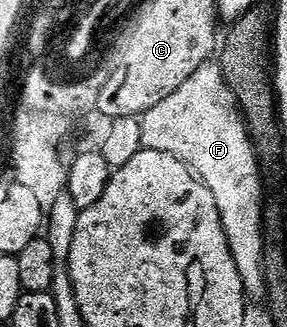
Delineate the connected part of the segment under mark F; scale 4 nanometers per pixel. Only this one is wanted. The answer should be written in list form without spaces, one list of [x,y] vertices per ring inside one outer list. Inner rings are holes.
[[[207,63],[203,65],[201,69],[196,71],[196,75],[192,75],[179,87],[177,93],[168,95],[168,99],[164,99],[162,105],[152,107],[152,111],[142,114],[140,118],[142,122],[142,147],[152,151],[163,149],[166,153],[181,157],[184,164],[190,166],[197,177],[206,184],[208,191],[212,191],[212,199],[216,199],[216,207],[220,211],[224,235],[228,239],[228,247],[232,251],[232,259],[236,263],[236,271],[240,271],[240,279],[242,280],[242,285],[246,288],[246,296],[250,299],[254,299],[254,297],[262,299],[266,296],[266,279],[262,270],[262,257],[266,254],[268,244],[267,238],[262,238],[262,225],[264,226],[262,176],[264,176],[264,173],[259,166],[258,156],[254,153],[254,144],[250,142],[250,135],[245,120],[231,108],[232,110],[226,109],[223,111],[222,122],[219,125],[213,125],[212,122],[206,121],[203,125],[195,127],[194,134],[190,134],[190,129],[186,125],[182,125],[177,129],[177,125],[182,121],[182,109],[178,105],[186,105],[189,101],[214,101],[221,93],[225,94],[226,92],[226,83],[222,80],[222,74],[217,64]],[[161,121],[167,125],[167,129],[163,133],[161,127],[158,126]]]

